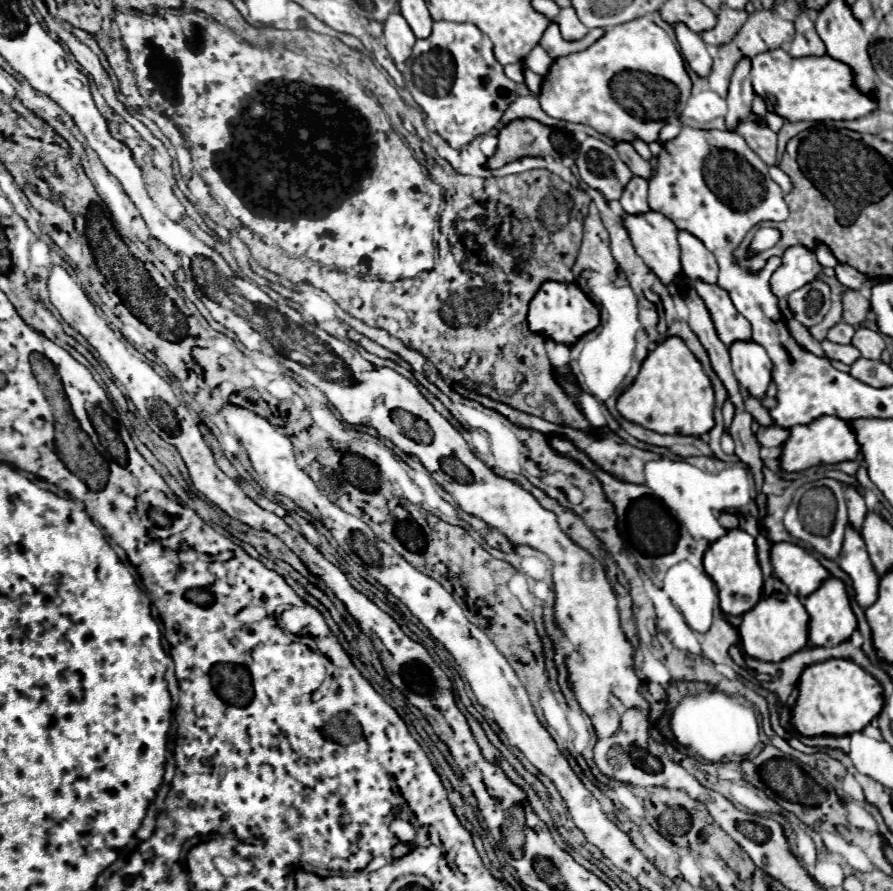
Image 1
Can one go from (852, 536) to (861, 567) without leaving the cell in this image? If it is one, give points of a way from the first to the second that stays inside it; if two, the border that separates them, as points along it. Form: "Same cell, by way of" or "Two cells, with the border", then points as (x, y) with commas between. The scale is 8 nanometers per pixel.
Same cell, by way of (854, 552)

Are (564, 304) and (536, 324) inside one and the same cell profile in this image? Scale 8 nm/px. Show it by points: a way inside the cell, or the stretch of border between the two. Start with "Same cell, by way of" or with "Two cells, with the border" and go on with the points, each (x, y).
Same cell, by way of (552, 314)

